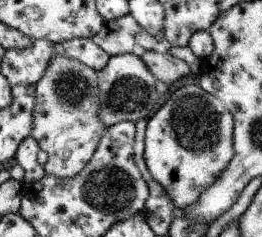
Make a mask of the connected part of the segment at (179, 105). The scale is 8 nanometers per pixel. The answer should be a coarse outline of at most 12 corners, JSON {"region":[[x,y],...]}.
{"region":[[196,84],[168,92],[143,153],[178,215],[236,155],[233,114]]}

